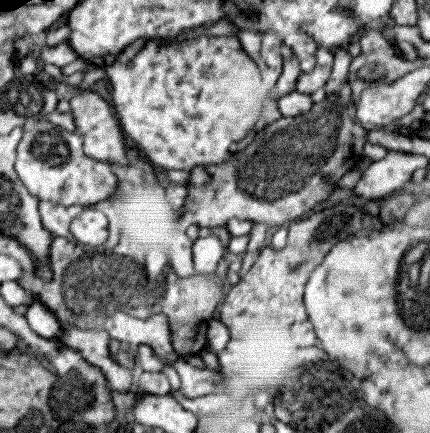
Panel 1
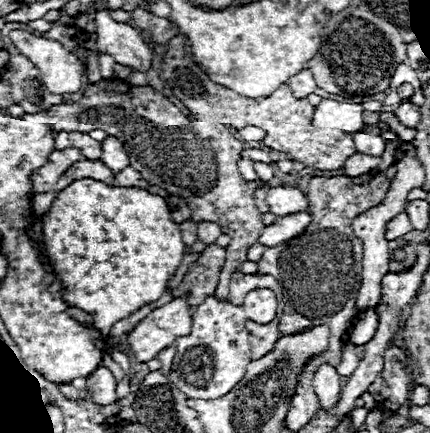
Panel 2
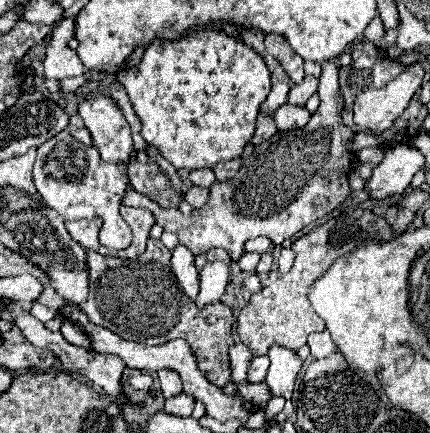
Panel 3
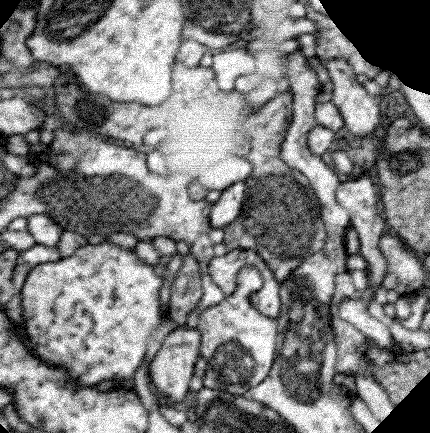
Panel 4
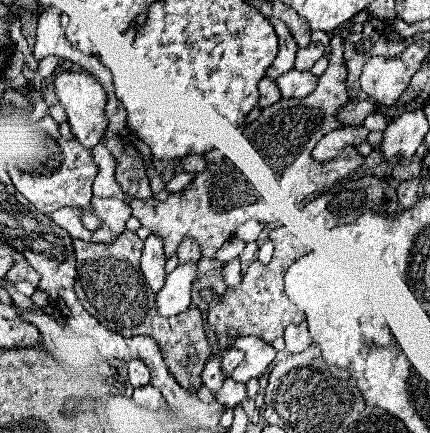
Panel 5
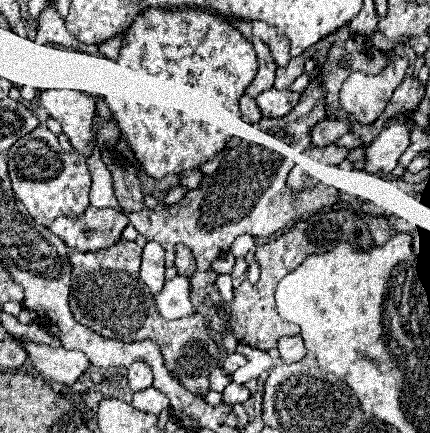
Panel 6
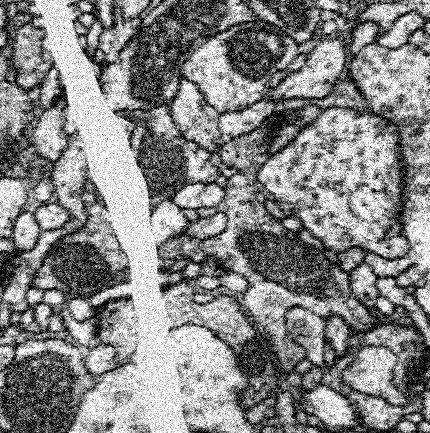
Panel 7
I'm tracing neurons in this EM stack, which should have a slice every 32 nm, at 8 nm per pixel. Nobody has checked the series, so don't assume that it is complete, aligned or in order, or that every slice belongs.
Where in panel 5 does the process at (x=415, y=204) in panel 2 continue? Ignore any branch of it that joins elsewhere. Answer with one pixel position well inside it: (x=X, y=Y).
(x=149, y=398)

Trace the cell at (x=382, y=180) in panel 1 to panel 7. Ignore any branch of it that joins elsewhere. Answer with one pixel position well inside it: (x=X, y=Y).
(x=334, y=411)

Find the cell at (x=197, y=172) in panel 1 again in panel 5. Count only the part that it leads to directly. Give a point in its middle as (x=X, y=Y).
(x=214, y=155)

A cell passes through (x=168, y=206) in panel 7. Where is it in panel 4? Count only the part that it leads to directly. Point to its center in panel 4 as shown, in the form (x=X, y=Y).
(x=218, y=175)

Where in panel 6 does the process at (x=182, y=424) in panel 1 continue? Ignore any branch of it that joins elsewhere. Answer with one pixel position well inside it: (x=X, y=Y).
(x=118, y=420)

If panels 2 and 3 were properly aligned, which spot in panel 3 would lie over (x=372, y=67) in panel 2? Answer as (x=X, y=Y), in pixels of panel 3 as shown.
(x=325, y=416)

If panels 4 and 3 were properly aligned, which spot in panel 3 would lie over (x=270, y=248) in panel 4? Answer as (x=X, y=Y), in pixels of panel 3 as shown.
(x=123, y=270)

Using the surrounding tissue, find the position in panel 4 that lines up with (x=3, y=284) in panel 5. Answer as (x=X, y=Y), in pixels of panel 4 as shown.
(x=371, y=299)

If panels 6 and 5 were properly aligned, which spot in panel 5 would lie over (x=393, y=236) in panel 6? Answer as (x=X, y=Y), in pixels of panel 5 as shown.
(x=421, y=204)

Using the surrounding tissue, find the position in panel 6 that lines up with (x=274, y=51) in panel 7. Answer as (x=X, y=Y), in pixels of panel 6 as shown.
(x=40, y=145)

